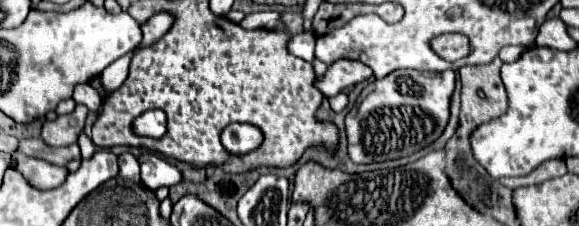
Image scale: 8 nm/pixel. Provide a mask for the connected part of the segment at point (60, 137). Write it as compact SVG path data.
M77 105L75 111L69 115L59 115L55 121L45 121L43 133L41 133L43 141L53 147L77 143L77 137L85 125L87 113L89 113L89 109L85 105Z

